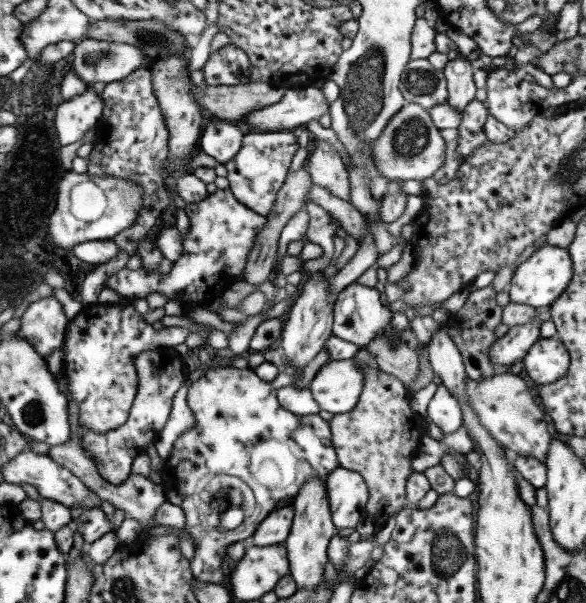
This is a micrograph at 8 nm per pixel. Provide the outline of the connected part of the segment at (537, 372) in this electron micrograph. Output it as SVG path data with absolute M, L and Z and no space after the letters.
M540 337L529 348L521 362L525 373L534 383L547 385L567 374L570 358L565 346L557 337Z

